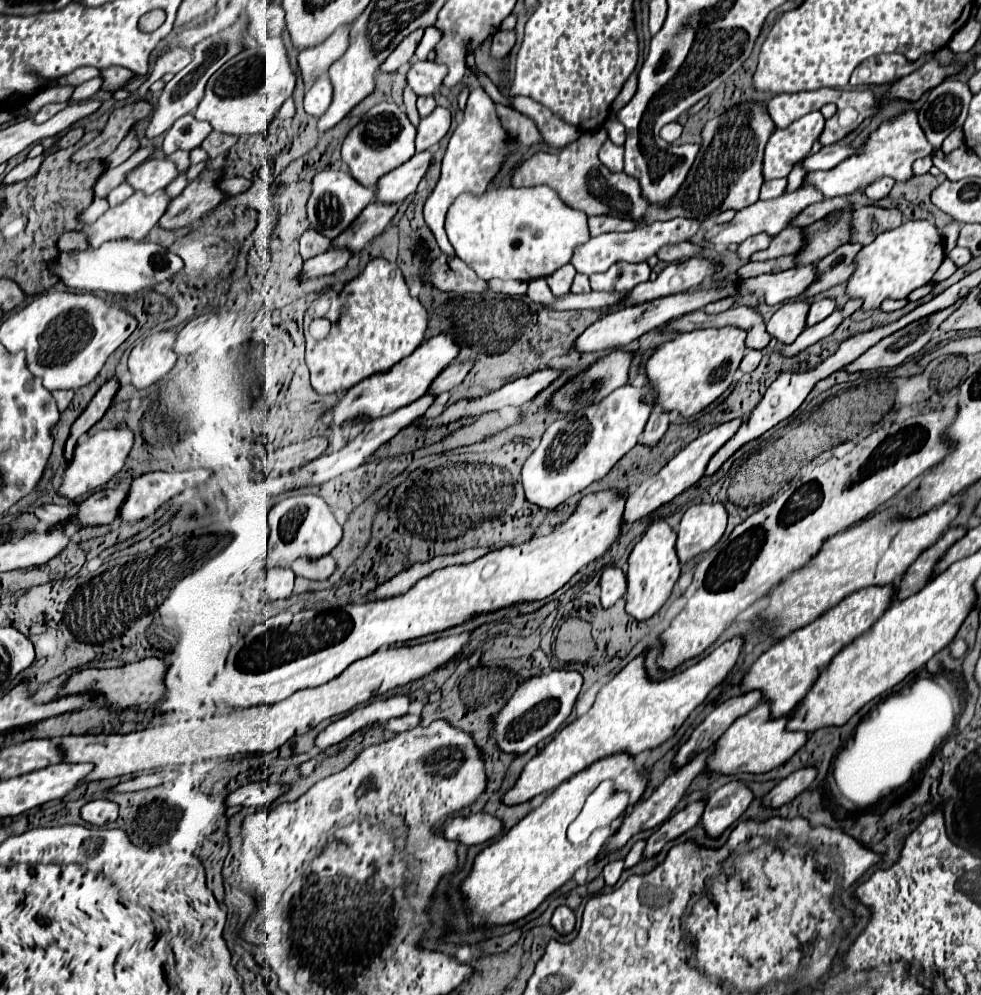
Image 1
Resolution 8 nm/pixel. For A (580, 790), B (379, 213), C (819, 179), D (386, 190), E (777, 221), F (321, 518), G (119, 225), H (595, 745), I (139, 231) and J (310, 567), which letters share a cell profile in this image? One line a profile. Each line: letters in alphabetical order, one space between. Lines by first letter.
A
B
C
D
E
F
G I
H
J

